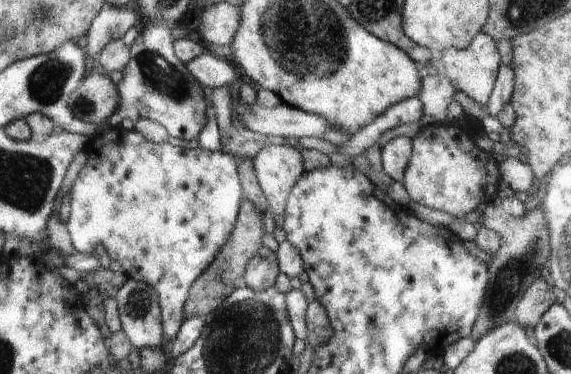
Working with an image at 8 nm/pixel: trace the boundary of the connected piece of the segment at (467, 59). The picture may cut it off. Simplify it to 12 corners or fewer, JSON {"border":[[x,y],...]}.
{"border":[[482,31],[466,49],[438,55],[444,74],[482,105],[501,64],[498,41]]}

